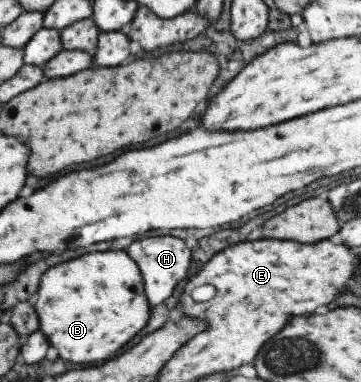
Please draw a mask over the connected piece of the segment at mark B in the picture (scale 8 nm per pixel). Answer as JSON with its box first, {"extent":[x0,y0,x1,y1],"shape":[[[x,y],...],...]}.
{"extent":[34,251,148,363],"shape":[[[104,251],[80,255],[72,261],[46,269],[36,290],[34,311],[38,315],[38,330],[44,333],[50,347],[58,351],[62,361],[70,363],[94,363],[114,355],[116,349],[128,343],[138,329],[148,321],[148,303],[144,301],[142,279],[138,267],[128,259],[124,251]]]}

